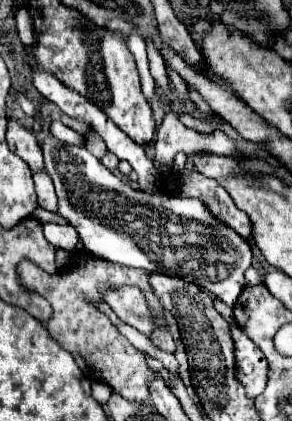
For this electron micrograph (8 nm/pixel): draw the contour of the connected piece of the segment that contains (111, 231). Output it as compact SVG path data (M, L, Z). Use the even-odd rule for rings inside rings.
M53 135L43 137L39 145L45 157L45 169L55 183L59 215L77 229L81 243L91 255L111 263L193 281L213 293L227 307L235 305L245 287L243 275L251 267L251 245L247 239L237 235L237 231L213 217L201 199L173 197L163 193L151 195L133 189L129 183L123 183L115 173L111 173L83 145L67 145ZM91 211L97 215L97 219L101 219L101 223L103 215L113 215L117 225L113 227L111 223L105 223L103 227L93 229ZM91 235L95 237L99 251L91 251Z

